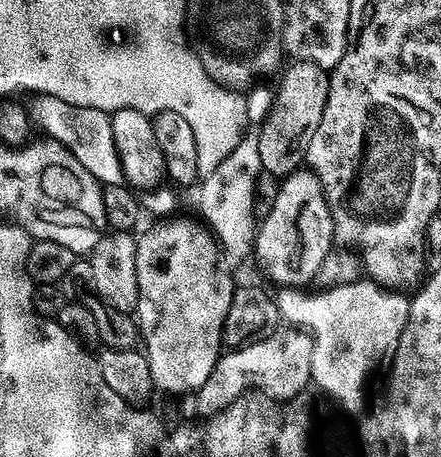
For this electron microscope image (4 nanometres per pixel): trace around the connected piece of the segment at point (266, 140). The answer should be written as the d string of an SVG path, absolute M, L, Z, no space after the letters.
M293 61L290 66L282 75L281 82L275 85L273 105L256 130L263 170L276 179L284 179L302 168L302 154L309 146L311 135L315 135L315 127L319 127L319 119L323 119L329 90L329 73L326 70L306 61Z

